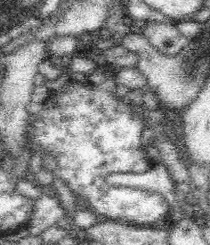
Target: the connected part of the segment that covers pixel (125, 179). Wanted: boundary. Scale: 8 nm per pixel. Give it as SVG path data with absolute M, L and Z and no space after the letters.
M159 164L159 166L153 166L151 170L145 170L143 174L137 172L137 174L125 174L125 172L109 172L107 178L105 178L109 184L113 186L141 186L141 188L151 188L151 190L157 190L165 196L165 200L171 204L171 202L177 202L173 198L173 182L169 178L169 172L167 172L167 166Z

